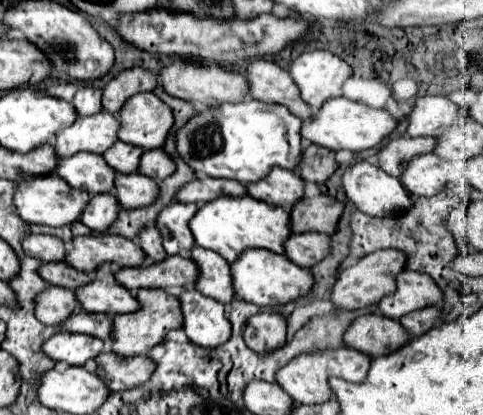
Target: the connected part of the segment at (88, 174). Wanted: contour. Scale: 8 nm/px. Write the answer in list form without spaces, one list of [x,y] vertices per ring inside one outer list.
[[[74,154],[58,160],[58,176],[66,178],[70,186],[90,190],[90,194],[106,194],[114,188],[116,172],[108,166],[102,154]]]

